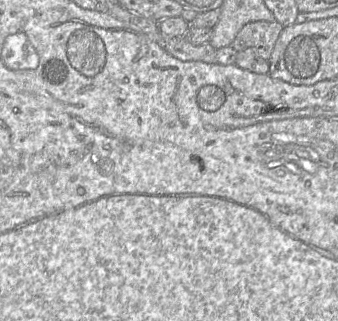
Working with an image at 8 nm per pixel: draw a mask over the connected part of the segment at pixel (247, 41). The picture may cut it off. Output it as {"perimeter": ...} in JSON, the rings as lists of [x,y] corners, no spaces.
{"perimeter":[[[277,21],[250,22],[238,32],[230,46],[237,52],[254,48],[261,58],[269,61],[274,45],[283,28]]]}

